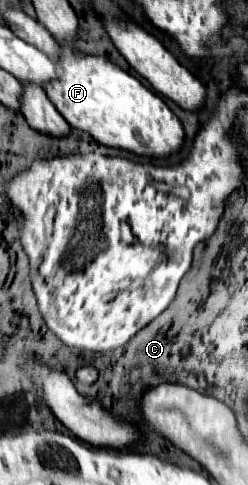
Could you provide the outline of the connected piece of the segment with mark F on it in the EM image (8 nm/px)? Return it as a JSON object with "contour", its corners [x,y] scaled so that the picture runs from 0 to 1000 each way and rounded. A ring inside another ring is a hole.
{"contour":[[[254,97],[246,118],[230,122],[222,134],[230,134],[230,146],[238,146],[238,163],[222,163],[214,171],[190,175],[190,200],[230,221],[230,229],[254,237],[254,245],[270,245],[270,254],[286,262],[351,274],[383,295],[448,303],[448,307],[488,307],[488,311],[512,311],[512,315],[544,315],[560,324],[609,324],[609,320],[681,324],[681,320],[698,320],[730,307],[746,270],[738,270],[730,249],[665,216],[665,208],[633,192],[617,192],[609,184],[569,175],[512,146],[496,146],[488,138],[448,130],[431,118],[351,113],[351,109],[327,109],[327,105],[302,109],[294,101]]]}

